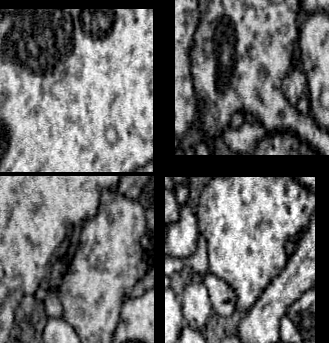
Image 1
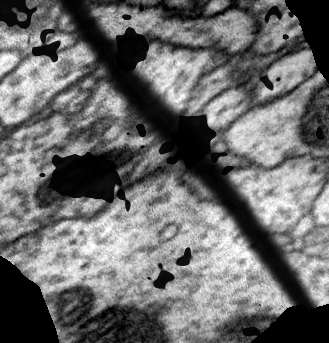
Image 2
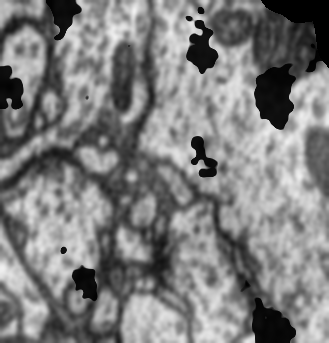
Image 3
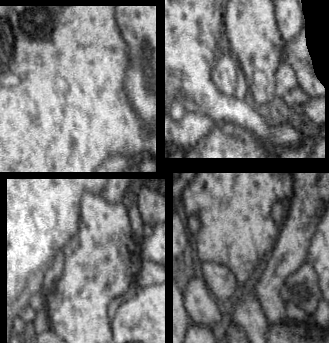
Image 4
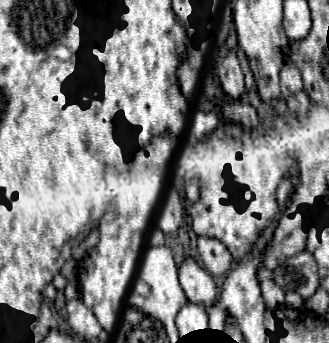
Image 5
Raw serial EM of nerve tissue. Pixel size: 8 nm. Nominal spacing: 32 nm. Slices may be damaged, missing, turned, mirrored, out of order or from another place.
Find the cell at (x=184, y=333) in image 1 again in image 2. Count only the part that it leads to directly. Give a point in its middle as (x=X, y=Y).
(x=288, y=72)

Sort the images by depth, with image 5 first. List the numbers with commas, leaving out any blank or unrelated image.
5, 4, 3, 1, 2

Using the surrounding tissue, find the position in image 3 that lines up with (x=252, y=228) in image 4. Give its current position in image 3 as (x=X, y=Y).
(x=45, y=246)

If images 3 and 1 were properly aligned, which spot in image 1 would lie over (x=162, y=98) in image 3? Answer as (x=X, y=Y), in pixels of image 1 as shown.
(x=183, y=71)

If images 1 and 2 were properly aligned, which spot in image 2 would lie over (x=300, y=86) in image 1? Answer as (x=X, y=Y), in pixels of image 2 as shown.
(x=68, y=95)

